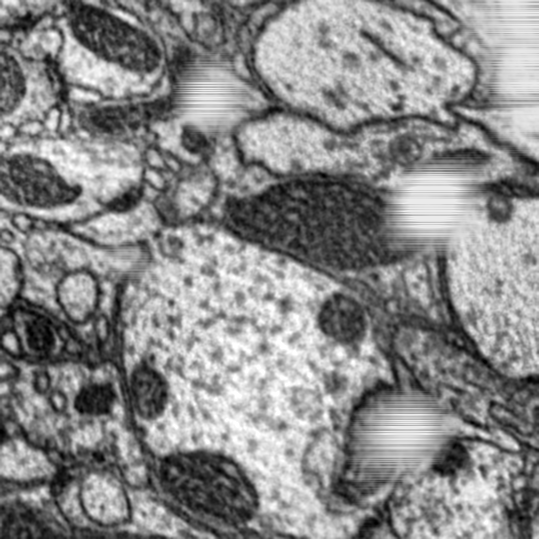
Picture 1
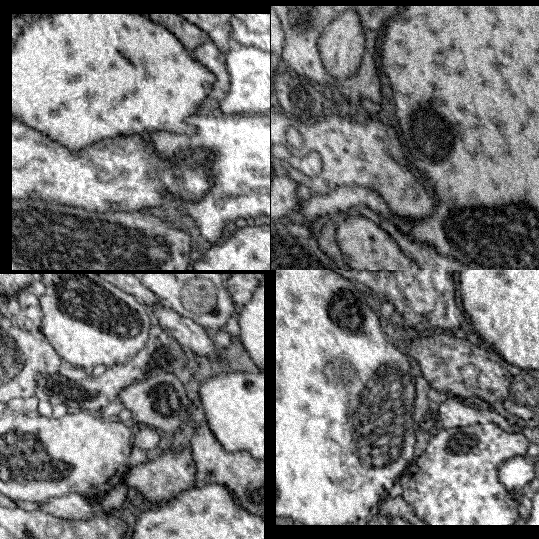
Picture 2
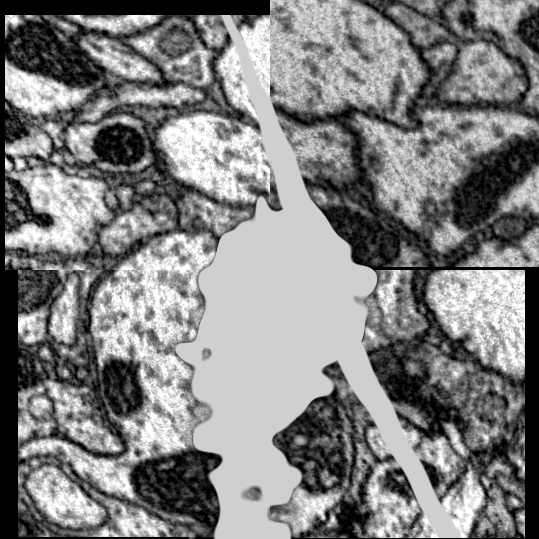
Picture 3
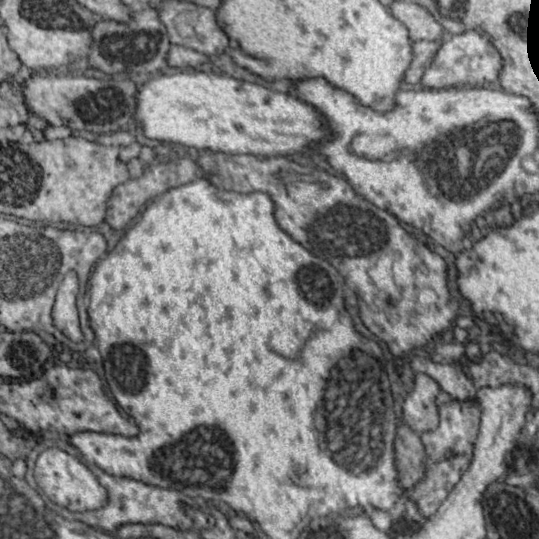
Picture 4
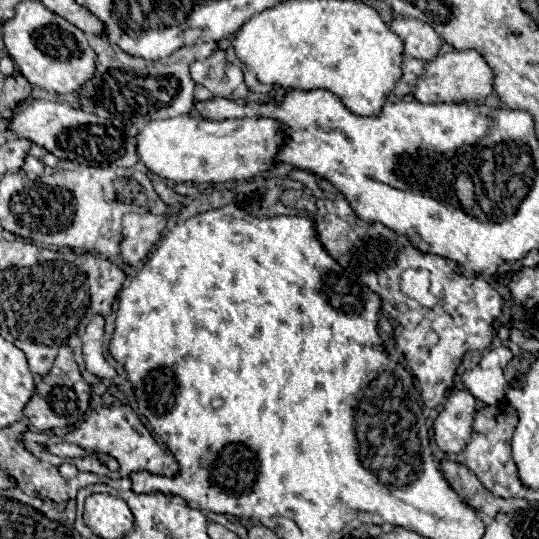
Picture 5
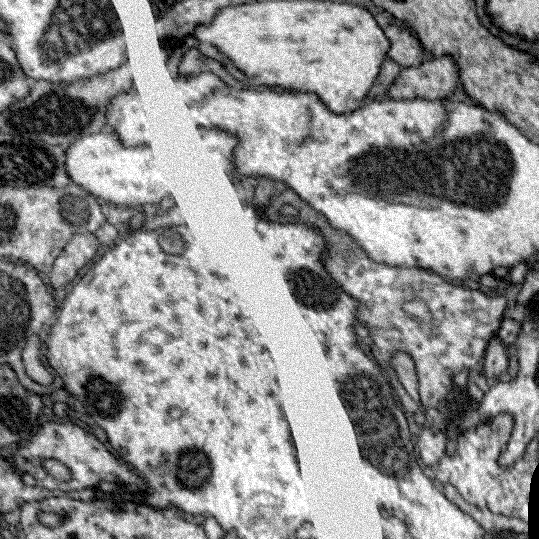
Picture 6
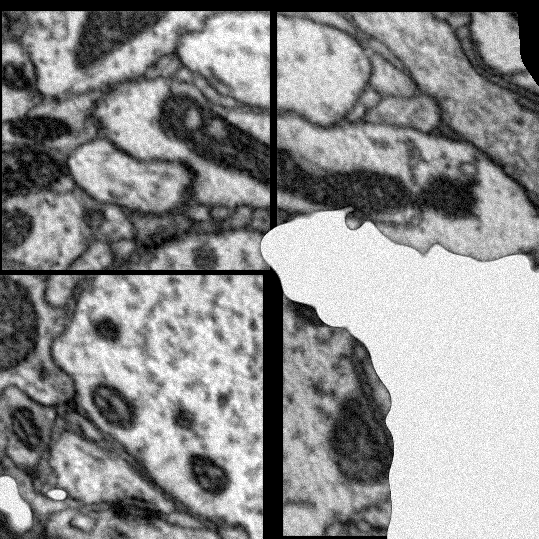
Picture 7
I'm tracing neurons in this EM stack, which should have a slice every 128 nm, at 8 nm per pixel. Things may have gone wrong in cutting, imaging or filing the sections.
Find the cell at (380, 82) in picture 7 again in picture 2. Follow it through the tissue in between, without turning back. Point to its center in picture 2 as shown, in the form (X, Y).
(191, 37)

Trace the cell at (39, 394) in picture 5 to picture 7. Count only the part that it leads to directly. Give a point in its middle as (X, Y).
(26, 422)

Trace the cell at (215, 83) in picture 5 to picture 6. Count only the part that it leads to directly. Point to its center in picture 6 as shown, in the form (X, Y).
(193, 64)

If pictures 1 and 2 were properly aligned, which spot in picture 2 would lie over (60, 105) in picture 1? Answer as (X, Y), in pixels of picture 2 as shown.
(53, 377)

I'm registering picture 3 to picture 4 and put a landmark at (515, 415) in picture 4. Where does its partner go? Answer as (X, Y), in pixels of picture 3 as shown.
(495, 438)

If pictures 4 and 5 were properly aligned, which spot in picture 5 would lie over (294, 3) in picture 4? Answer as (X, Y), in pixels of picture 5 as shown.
(296, 28)

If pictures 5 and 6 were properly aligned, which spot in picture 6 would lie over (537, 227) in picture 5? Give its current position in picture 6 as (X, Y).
(531, 221)

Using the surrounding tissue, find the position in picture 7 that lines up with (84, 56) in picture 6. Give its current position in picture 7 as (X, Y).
(109, 64)

